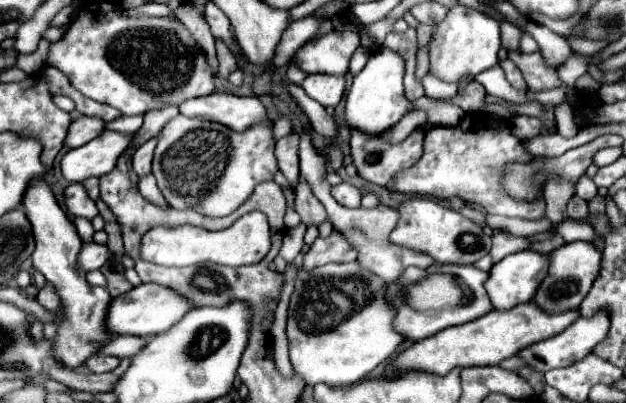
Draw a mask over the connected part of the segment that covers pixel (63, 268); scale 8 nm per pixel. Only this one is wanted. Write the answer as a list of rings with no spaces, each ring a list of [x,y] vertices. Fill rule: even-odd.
[[[36,180],[30,184],[22,208],[32,222],[32,232],[36,240],[36,250],[32,254],[34,268],[56,288],[56,294],[62,304],[62,322],[58,324],[58,334],[52,342],[50,354],[66,368],[78,368],[92,354],[92,344],[106,344],[114,334],[106,328],[106,314],[112,302],[112,296],[106,288],[90,286],[86,282],[86,272],[78,266],[78,254],[82,248],[82,240],[76,232],[76,226],[58,206],[50,186],[44,180]]]

